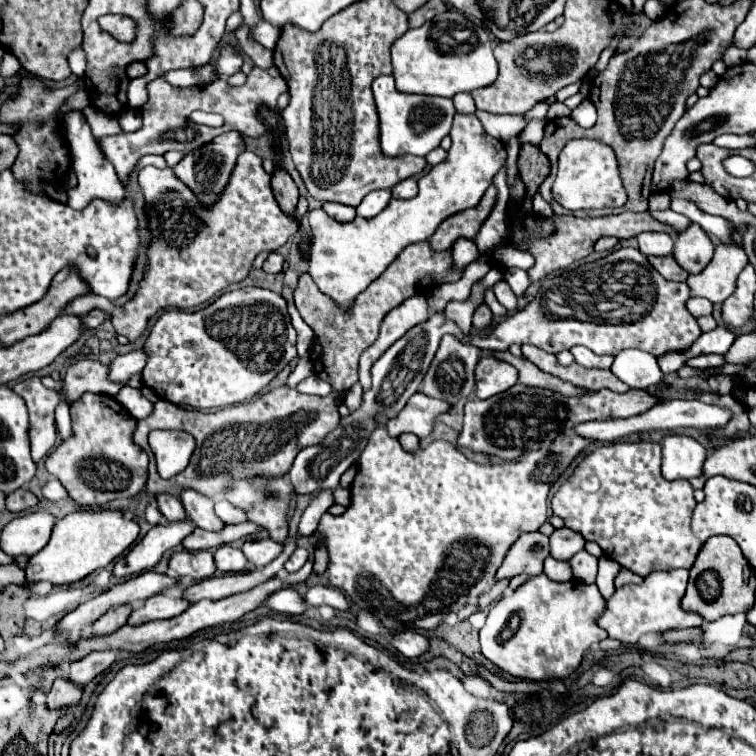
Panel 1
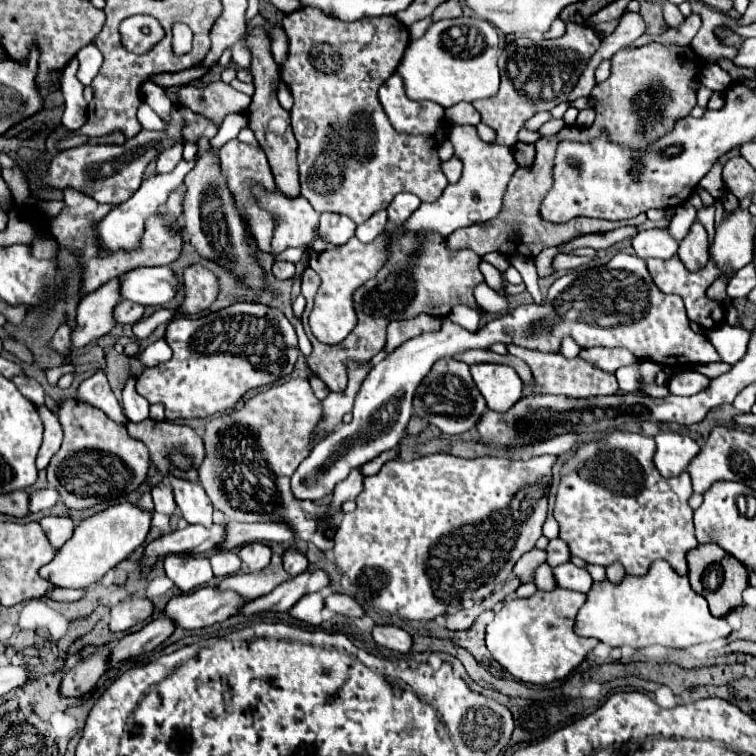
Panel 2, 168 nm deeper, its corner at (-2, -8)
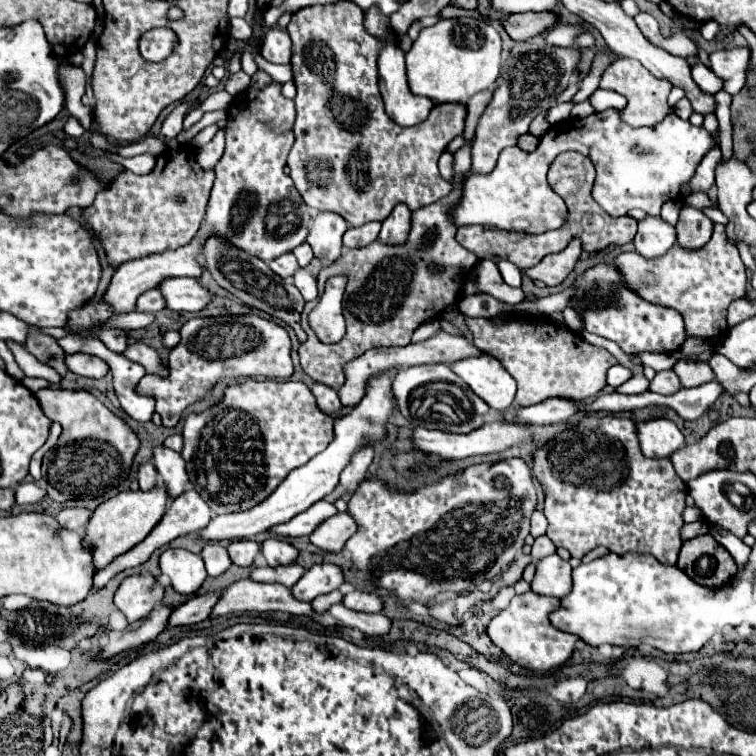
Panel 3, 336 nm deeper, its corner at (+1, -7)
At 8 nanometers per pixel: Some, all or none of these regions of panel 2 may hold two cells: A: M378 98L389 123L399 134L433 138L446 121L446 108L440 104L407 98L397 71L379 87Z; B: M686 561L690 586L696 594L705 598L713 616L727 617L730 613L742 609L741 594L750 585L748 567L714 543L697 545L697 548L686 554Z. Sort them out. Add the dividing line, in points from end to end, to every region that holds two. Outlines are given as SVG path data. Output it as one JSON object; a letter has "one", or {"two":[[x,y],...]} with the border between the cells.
{"A":"one","B":"one"}

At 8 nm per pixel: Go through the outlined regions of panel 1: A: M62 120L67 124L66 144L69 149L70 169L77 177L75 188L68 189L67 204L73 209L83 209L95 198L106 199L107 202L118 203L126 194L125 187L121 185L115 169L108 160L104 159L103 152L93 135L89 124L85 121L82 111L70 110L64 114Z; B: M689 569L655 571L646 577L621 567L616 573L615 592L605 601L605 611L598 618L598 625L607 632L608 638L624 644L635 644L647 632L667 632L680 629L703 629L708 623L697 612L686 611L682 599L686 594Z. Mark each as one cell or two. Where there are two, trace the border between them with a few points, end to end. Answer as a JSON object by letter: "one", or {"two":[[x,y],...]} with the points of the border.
{"A":"one","B":{"two":[[644,577],[638,583],[629,582],[616,588]]}}

